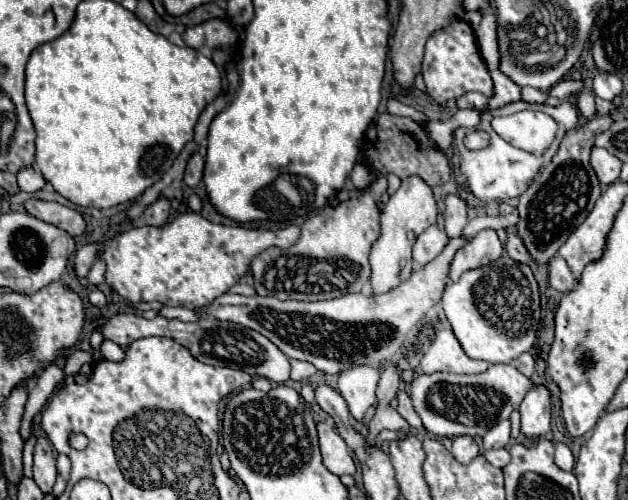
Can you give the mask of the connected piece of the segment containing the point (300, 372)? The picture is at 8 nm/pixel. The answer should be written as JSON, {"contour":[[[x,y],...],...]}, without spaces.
{"contour":[[[290,360],[290,364],[292,364],[292,374],[290,374],[292,382],[308,382],[316,374],[316,368],[312,368],[312,364],[308,362]]]}

